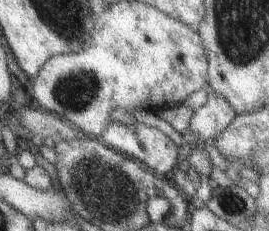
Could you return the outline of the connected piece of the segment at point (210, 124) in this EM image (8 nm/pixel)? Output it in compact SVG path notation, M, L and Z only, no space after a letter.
M210 91L206 102L191 114L187 129L208 142L214 140L236 115L223 96Z

